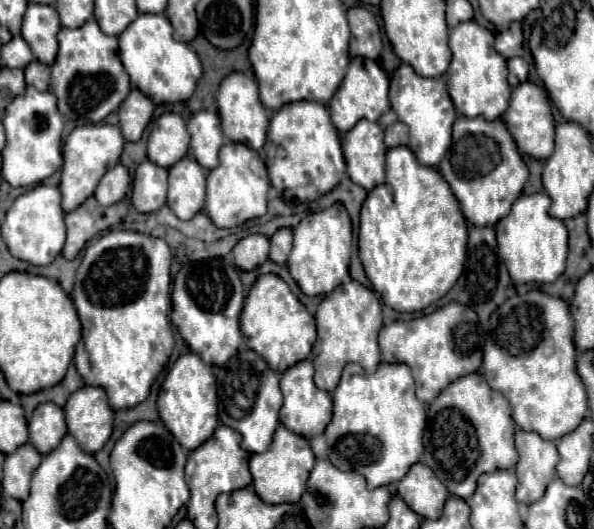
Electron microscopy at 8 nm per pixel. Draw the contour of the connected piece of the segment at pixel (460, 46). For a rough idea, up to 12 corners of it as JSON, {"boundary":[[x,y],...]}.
{"boundary":[[450,29],[446,83],[458,115],[502,117],[512,87],[494,35]]}

